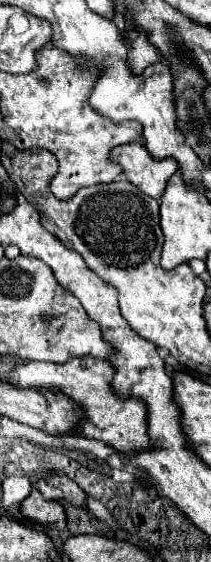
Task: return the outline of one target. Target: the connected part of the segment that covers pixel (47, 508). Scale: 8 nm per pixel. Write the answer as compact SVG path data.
M33 490L23 502L21 502L21 514L33 524L39 524L43 528L65 528L65 510L59 502L45 500L39 490Z

